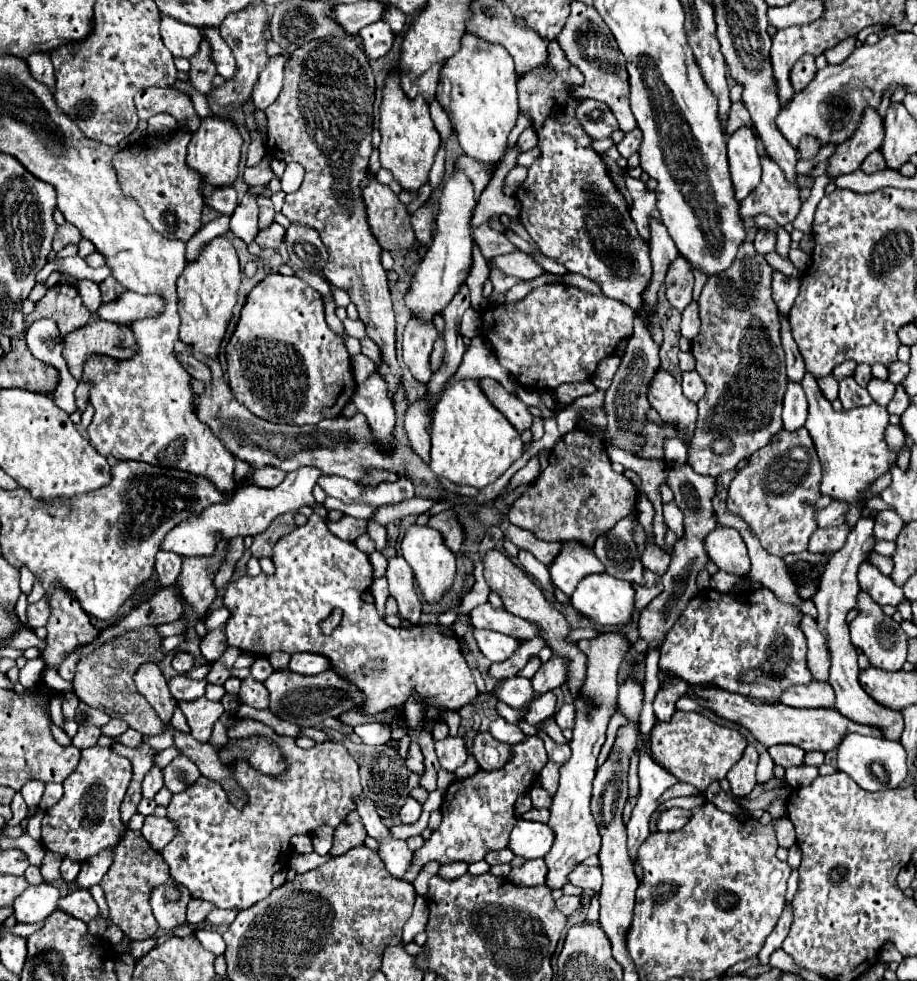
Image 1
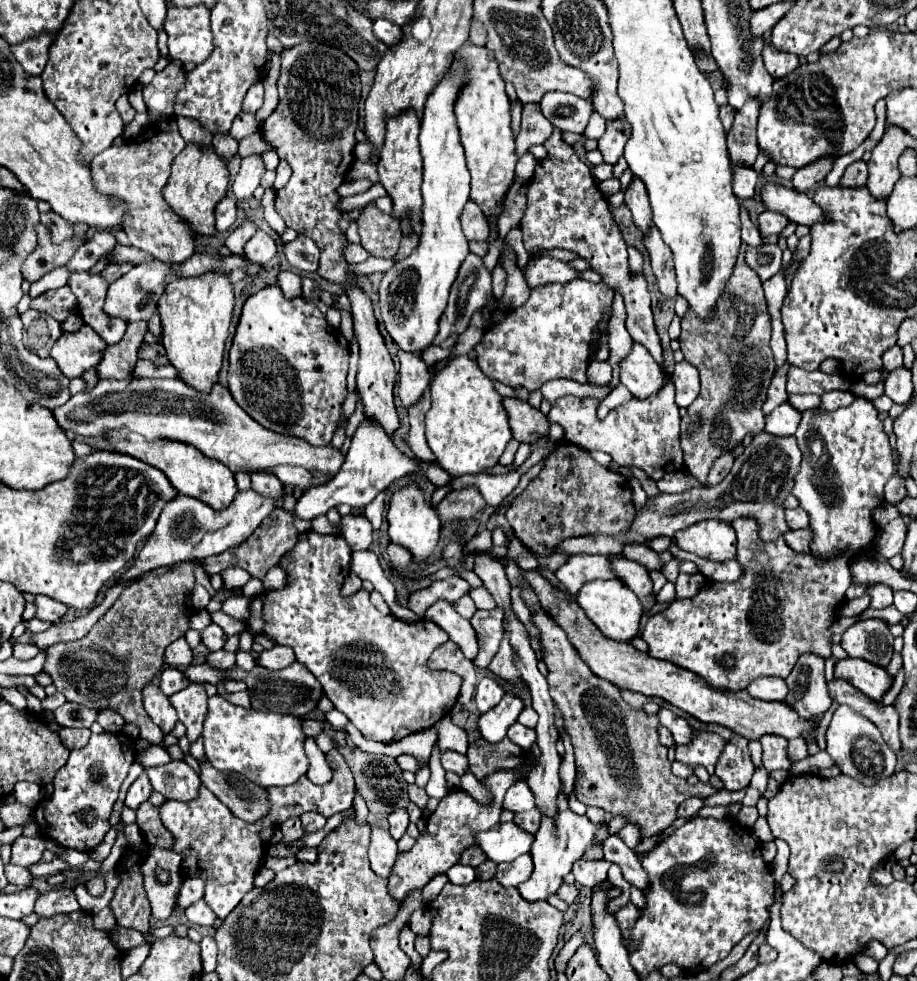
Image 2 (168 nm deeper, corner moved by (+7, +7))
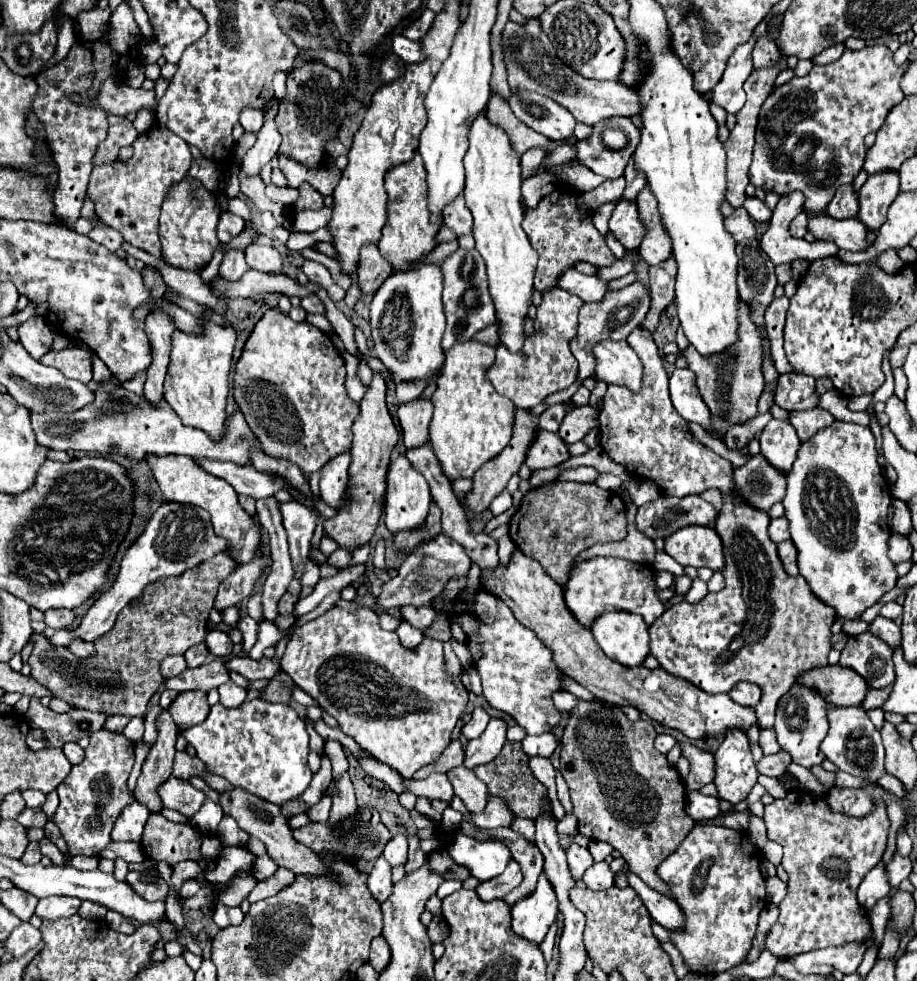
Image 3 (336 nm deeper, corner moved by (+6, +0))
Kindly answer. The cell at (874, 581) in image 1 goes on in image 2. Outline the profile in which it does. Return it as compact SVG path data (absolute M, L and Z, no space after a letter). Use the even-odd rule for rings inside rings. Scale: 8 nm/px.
M868 584L868 590L870 594L870 606L872 608L886 608L892 604L892 588L886 586L886 584Z

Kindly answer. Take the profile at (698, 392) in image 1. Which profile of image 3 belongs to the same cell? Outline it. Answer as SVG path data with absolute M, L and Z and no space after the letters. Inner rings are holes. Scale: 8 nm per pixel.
M675 369L669 379L669 389L673 407L683 419L701 425L707 433L717 433L717 429L711 425L711 413L699 395L695 373L691 369Z

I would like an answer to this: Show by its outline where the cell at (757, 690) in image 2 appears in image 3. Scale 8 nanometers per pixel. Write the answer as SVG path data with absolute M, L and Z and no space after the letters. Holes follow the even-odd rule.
M737 683L737 687L733 687L729 691L729 697L735 701L735 703L741 703L745 707L755 707L761 699L761 689L757 685L751 685L751 683Z

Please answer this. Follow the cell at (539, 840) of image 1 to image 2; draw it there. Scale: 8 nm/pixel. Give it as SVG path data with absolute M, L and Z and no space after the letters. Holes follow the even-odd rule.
M516 822L496 824L496 828L488 832L480 832L480 848L494 862L512 862L514 858L530 852L534 844L534 836L520 828Z

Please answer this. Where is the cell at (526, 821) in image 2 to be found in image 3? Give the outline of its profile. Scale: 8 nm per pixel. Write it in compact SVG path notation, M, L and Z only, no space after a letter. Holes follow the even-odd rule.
M503 827L503 829L477 829L477 835L473 835L473 839L501 841L511 851L513 859L521 865L523 883L503 899L509 907L513 907L519 899L523 899L523 897L527 897L535 891L537 879L543 871L543 855L537 847L529 847L529 843L525 843L525 839L517 839L517 835L513 835L513 831L509 831L509 827Z

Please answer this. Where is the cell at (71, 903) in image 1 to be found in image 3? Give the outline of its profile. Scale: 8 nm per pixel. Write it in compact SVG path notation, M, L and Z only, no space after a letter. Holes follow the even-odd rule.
M45 897L37 903L37 915L41 919L61 919L61 917L71 917L77 913L81 907L81 899L73 897Z

